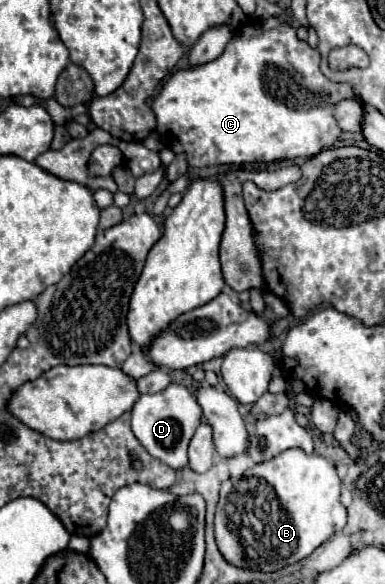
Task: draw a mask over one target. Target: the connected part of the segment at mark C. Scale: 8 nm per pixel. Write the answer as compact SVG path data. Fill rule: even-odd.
M251 22L237 28L237 34L239 36L231 38L219 58L207 64L177 70L163 84L159 96L151 104L163 144L175 154L185 152L189 166L311 158L321 150L331 148L341 134L333 118L333 104L343 98L355 98L353 88L349 84L335 84L321 74L317 50L311 50L307 42L301 42L291 24L265 30L259 22Z

